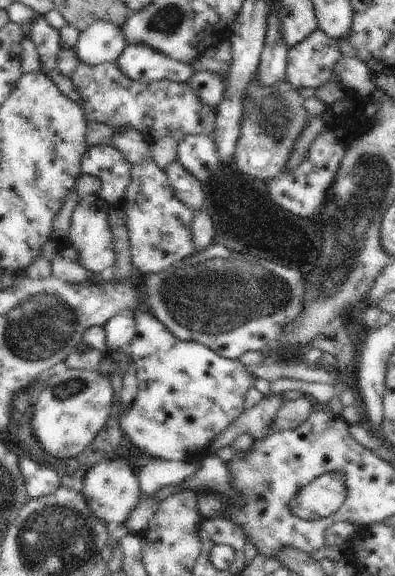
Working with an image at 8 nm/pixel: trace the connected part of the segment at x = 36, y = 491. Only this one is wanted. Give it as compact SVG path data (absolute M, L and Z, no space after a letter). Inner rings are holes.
M20 454L19 469L24 479L26 499L41 499L54 494L61 482L58 474L50 468L38 466L38 463Z

